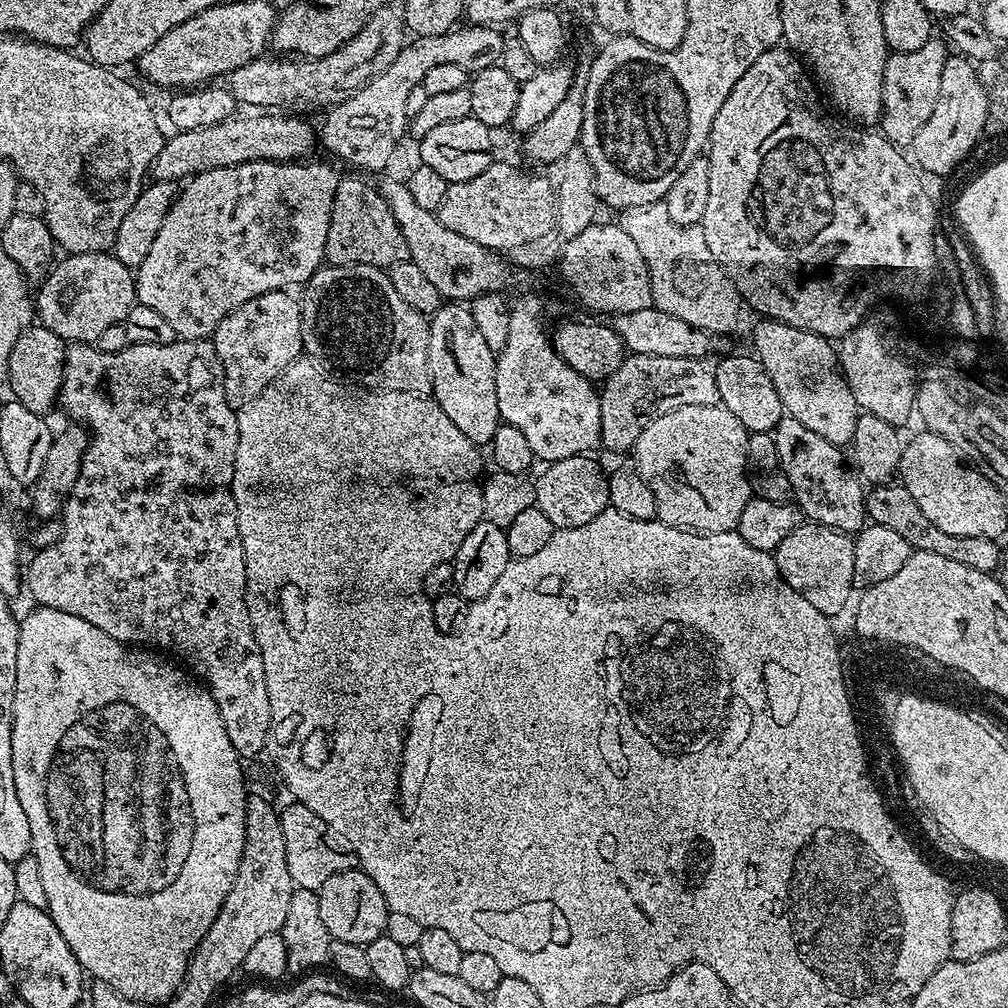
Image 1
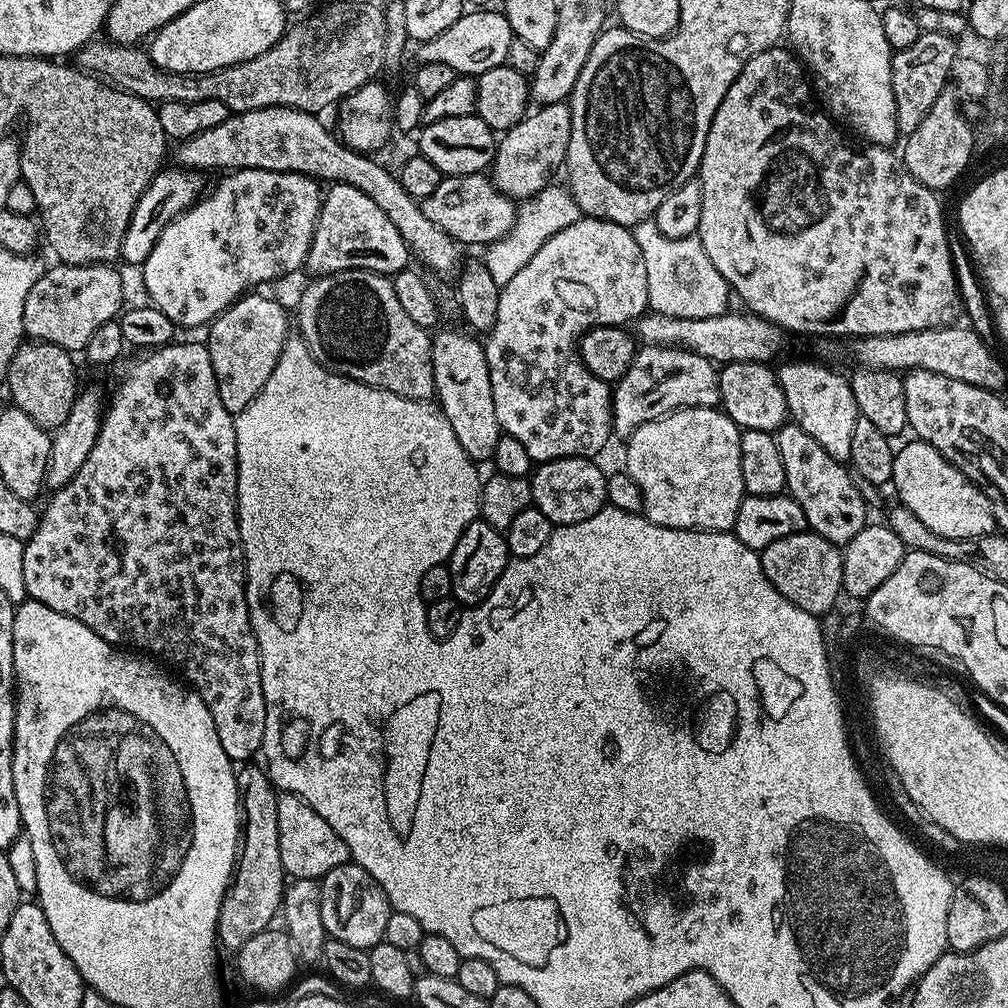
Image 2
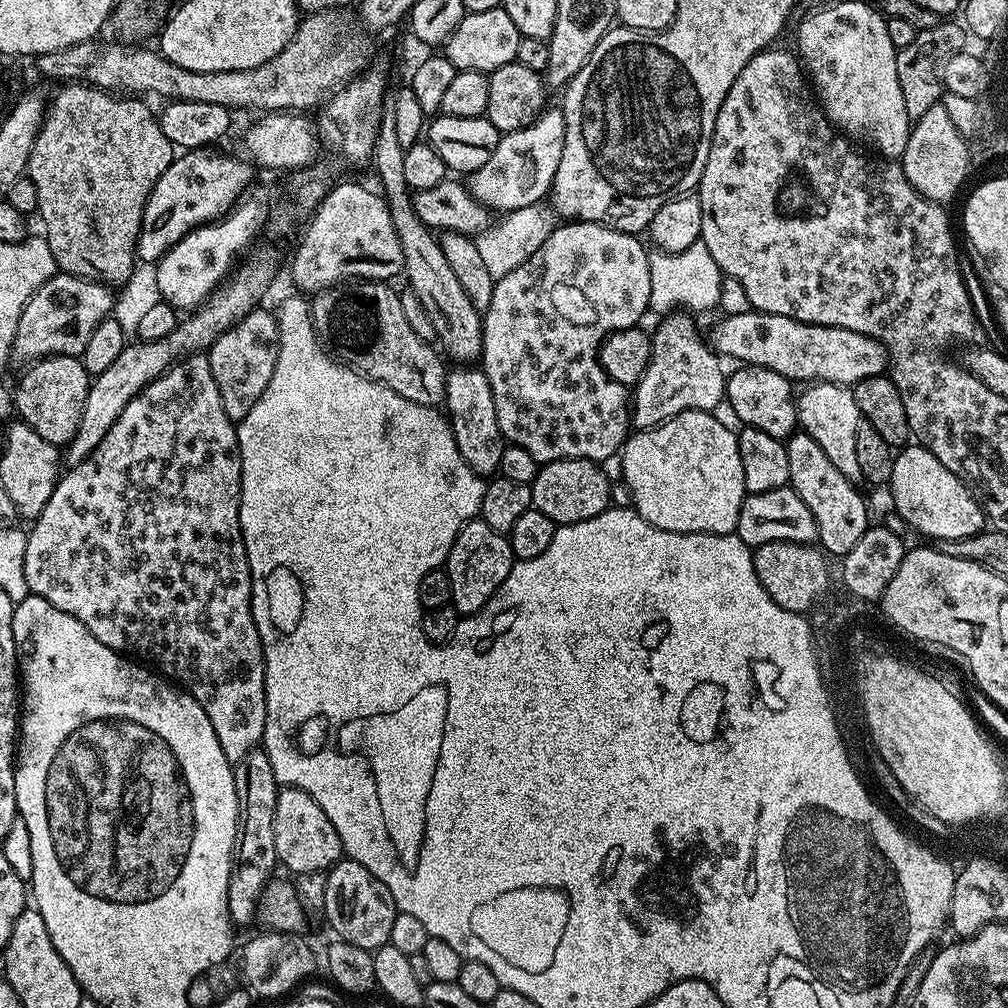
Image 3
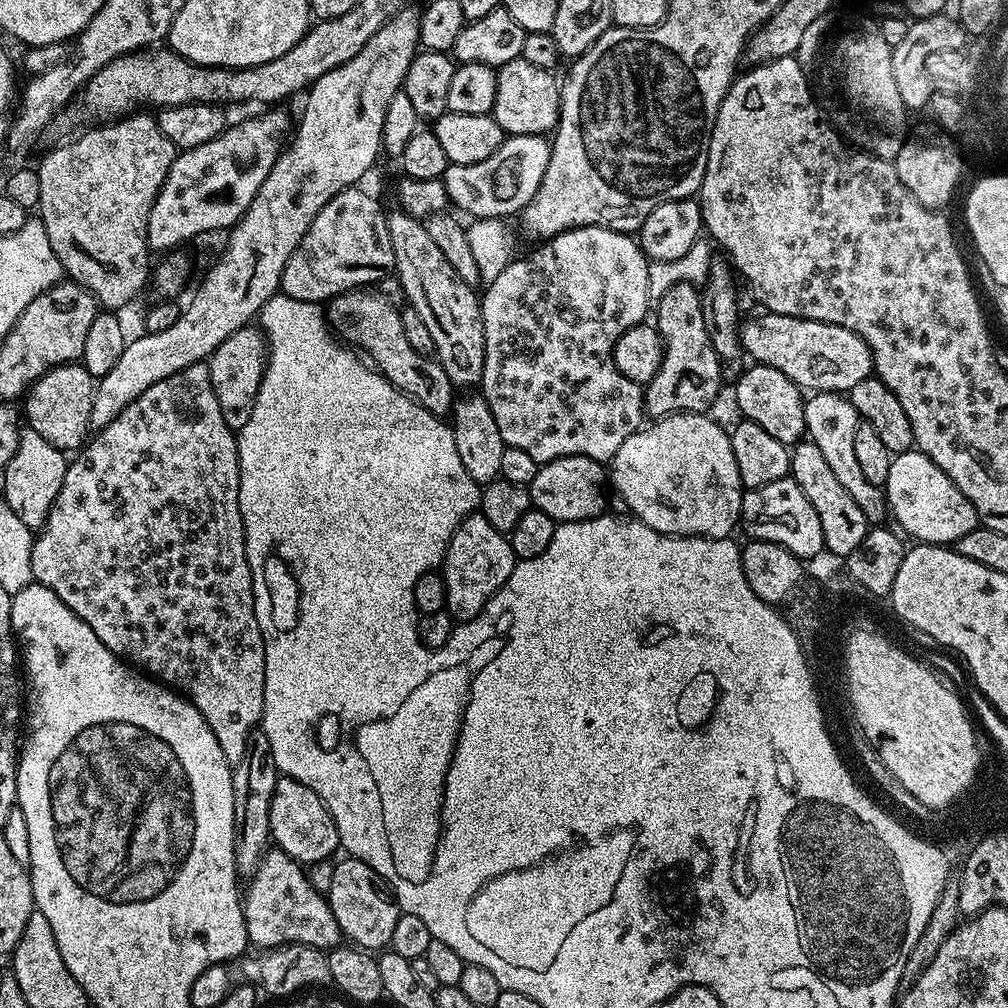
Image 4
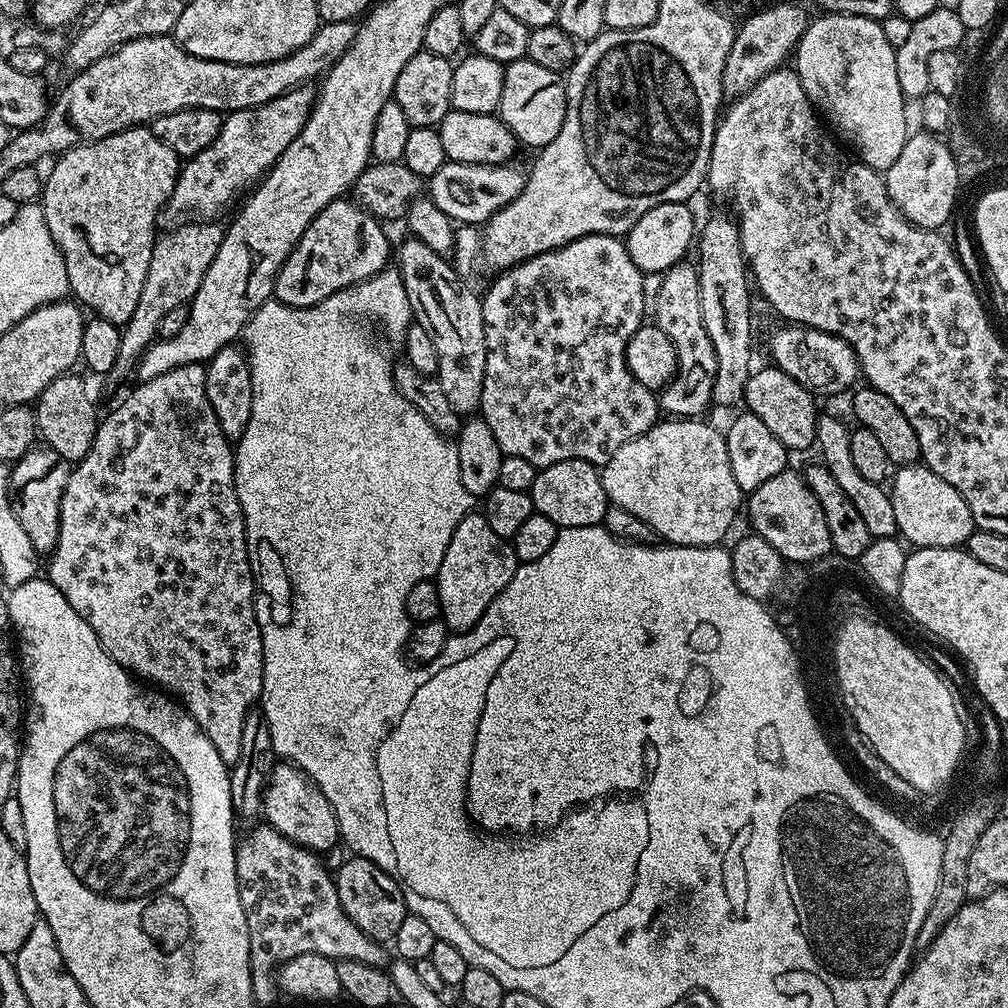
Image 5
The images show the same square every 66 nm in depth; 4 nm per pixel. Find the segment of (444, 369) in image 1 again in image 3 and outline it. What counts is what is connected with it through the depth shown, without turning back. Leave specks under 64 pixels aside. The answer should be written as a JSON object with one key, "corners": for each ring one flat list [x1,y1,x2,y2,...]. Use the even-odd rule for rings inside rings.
{"corners":[[456,366,453,372,451,369,447,373,444,404,452,425,454,442,458,442,462,458,475,470,477,476,488,478,499,469,506,441,494,414,494,394,490,394,490,382,484,371,472,367,476,366]]}

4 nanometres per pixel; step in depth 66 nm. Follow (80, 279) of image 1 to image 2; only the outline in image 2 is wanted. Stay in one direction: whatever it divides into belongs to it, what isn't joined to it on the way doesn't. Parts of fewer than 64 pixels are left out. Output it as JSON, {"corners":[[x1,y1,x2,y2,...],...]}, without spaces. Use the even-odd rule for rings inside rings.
{"corners":[[62,264,49,267,30,286,24,303,25,337,42,344,57,344,76,354,84,349,94,330,121,315,124,304,124,280,112,264]]}

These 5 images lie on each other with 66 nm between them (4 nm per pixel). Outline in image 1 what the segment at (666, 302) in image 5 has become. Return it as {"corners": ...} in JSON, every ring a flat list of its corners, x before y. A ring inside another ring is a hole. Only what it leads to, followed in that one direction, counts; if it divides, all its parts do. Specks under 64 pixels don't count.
{"corners":[[658,354,625,355,622,366,618,366,618,370,614,370,614,374,610,374,599,389,602,410,601,445,612,452,627,453,636,445,638,434,642,434,642,430,650,422,654,422,654,418,662,418,662,414,670,414,670,410,678,410,678,406,719,404,715,371,706,365,704,360,694,358,662,358]]}

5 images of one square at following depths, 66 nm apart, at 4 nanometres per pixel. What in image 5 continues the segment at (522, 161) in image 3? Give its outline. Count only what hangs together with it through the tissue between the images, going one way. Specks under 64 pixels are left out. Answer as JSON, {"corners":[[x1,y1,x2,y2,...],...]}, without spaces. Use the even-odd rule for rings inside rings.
{"corners":[[449,160,427,181,426,188,430,198,457,225,483,226,494,213,505,208,524,189,525,169,515,168,515,163,506,164,463,164,457,160]]}

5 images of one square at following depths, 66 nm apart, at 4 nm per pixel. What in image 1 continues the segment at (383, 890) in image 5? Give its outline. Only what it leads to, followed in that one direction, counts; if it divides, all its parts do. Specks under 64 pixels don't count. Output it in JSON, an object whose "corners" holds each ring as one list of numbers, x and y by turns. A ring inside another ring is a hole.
{"corners":[[359,867,329,878,320,887,318,907,322,910,322,922,326,922,326,930,334,940,366,945,374,942,374,938,383,936,386,930,389,914,386,898,382,898,382,890,374,886,374,878,367,876]]}

